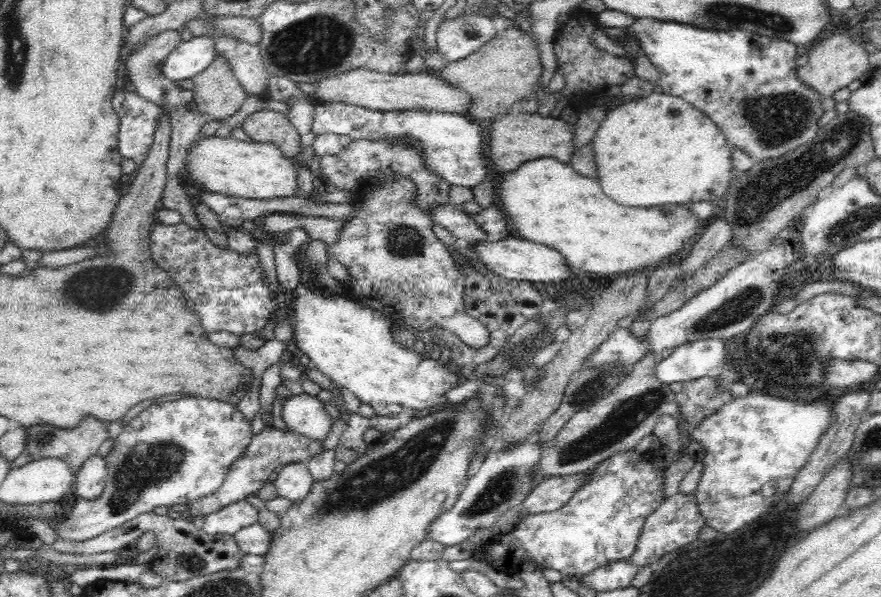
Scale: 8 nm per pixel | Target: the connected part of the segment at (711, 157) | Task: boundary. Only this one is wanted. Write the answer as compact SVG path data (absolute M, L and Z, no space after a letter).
M653 93L614 106L599 124L591 146L600 189L622 206L711 201L722 196L730 184L730 147L716 123L682 98L668 94Z

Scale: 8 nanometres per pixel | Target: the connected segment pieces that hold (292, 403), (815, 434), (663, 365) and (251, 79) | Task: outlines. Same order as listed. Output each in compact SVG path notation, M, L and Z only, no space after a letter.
M306 393L288 396L282 404L281 417L287 428L309 439L325 440L330 432L330 418L322 403Z
M750 389L746 395L732 397L714 414L702 418L698 426L690 429L690 436L704 448L704 458L700 460L702 471L693 493L704 524L720 534L730 534L750 525L776 506L787 496L791 484L819 445L819 438L833 423L834 407L834 402L827 398L790 400L772 396L770 391Z
M700 338L686 341L666 359L659 359L655 375L664 384L688 382L708 377L710 370L724 363L727 356L723 338Z
M220 35L215 38L215 50L227 58L233 76L239 81L239 85L245 90L247 96L264 99L268 94L268 80L271 74L262 64L258 45Z

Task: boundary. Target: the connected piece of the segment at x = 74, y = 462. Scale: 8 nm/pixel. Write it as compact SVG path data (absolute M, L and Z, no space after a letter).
M94 416L82 418L82 422L78 422L78 426L70 429L61 429L52 425L34 425L27 427L27 447L25 452L28 452L33 460L48 456L61 458L69 464L71 471L76 473L77 470L80 470L82 462L88 456L96 454L101 444L109 436L108 424L106 422L98 422Z

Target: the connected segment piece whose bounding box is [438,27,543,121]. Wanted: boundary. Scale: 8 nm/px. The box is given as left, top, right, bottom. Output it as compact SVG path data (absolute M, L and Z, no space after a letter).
M508 27L466 58L447 62L440 69L438 78L470 96L472 103L464 112L465 116L471 120L487 121L514 111L519 100L528 97L528 92L535 89L542 71L532 34Z

